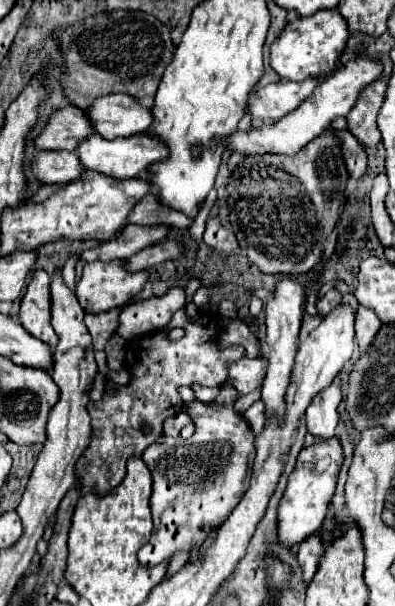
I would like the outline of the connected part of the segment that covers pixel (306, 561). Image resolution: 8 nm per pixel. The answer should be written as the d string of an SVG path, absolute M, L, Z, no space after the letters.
M316 532L316 534L310 534L306 540L302 540L300 544L294 546L294 552L298 552L298 562L300 562L302 570L304 570L304 582L306 584L316 574L320 556L324 552L324 542L320 538L322 538L320 532Z

